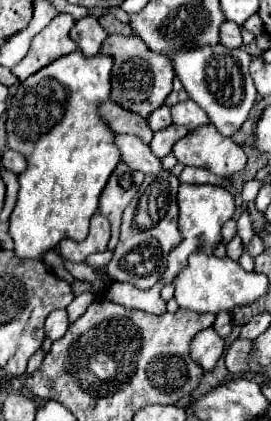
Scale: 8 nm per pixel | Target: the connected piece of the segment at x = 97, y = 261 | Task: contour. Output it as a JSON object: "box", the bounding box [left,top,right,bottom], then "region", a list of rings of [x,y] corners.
{"box":[85,251,113,269],"region":[[[103,251],[103,253],[89,255],[89,257],[85,259],[85,263],[97,269],[97,267],[105,267],[105,263],[109,263],[109,259],[111,259],[111,257],[113,257],[113,253],[111,253],[111,251]]]}

